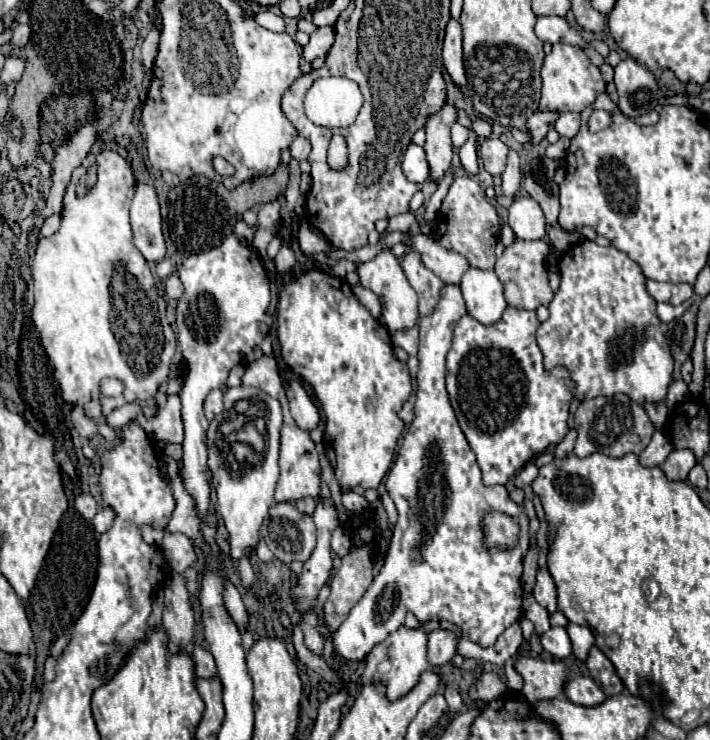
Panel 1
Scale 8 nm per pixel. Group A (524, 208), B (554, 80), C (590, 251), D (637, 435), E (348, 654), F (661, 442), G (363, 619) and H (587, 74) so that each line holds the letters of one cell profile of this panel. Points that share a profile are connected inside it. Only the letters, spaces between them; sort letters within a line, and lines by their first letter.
A
B H
C
D
E G
F

